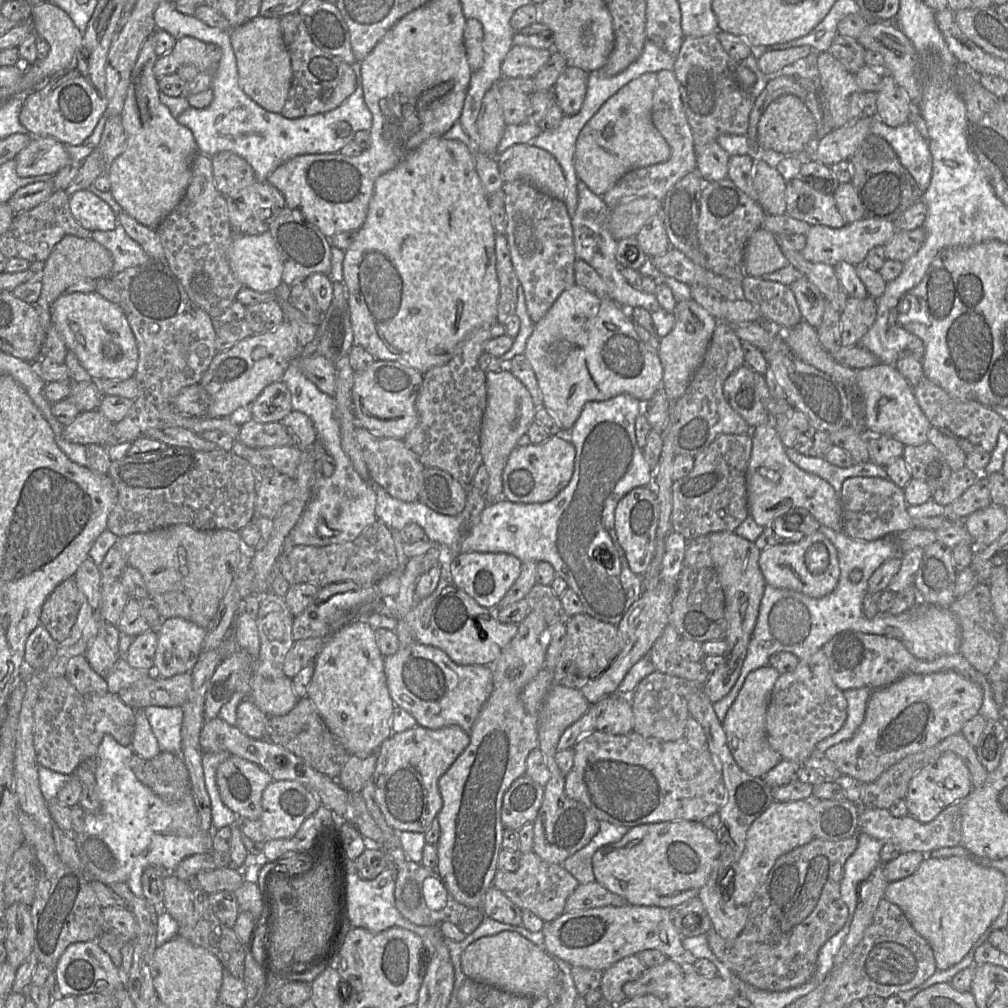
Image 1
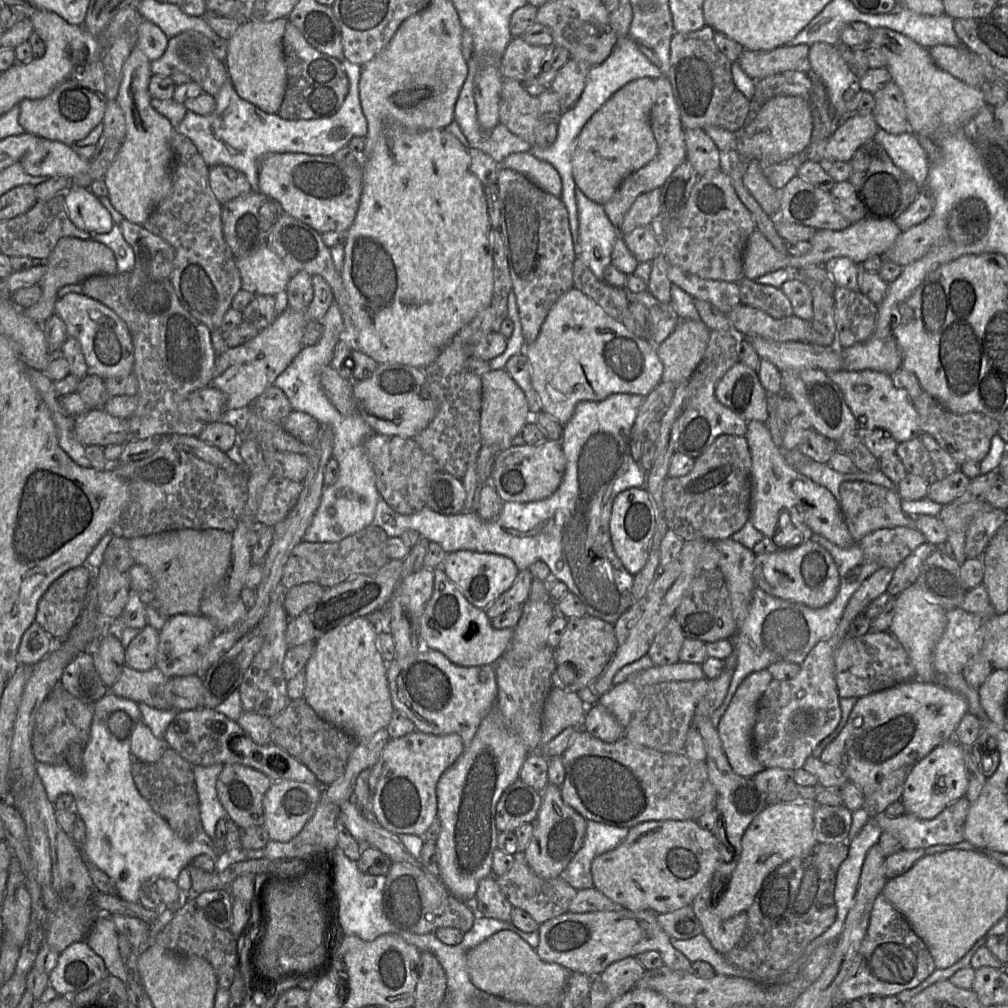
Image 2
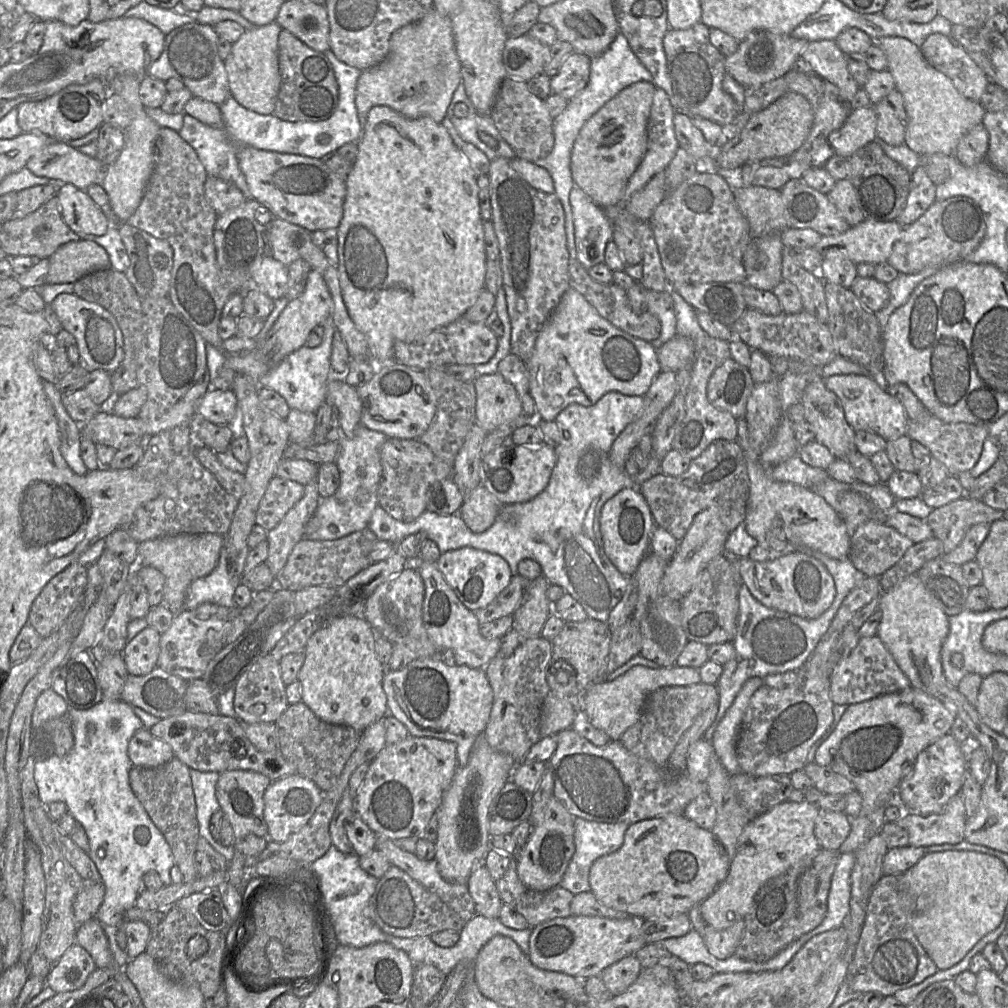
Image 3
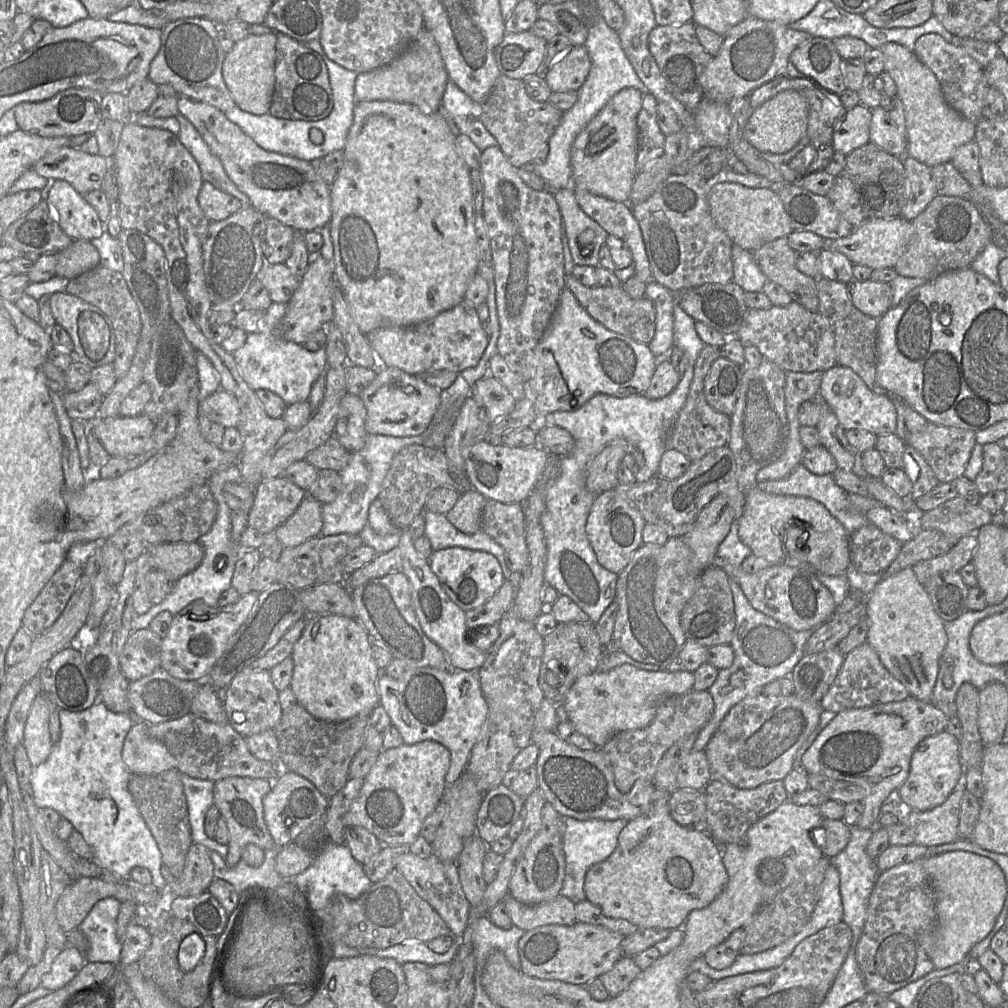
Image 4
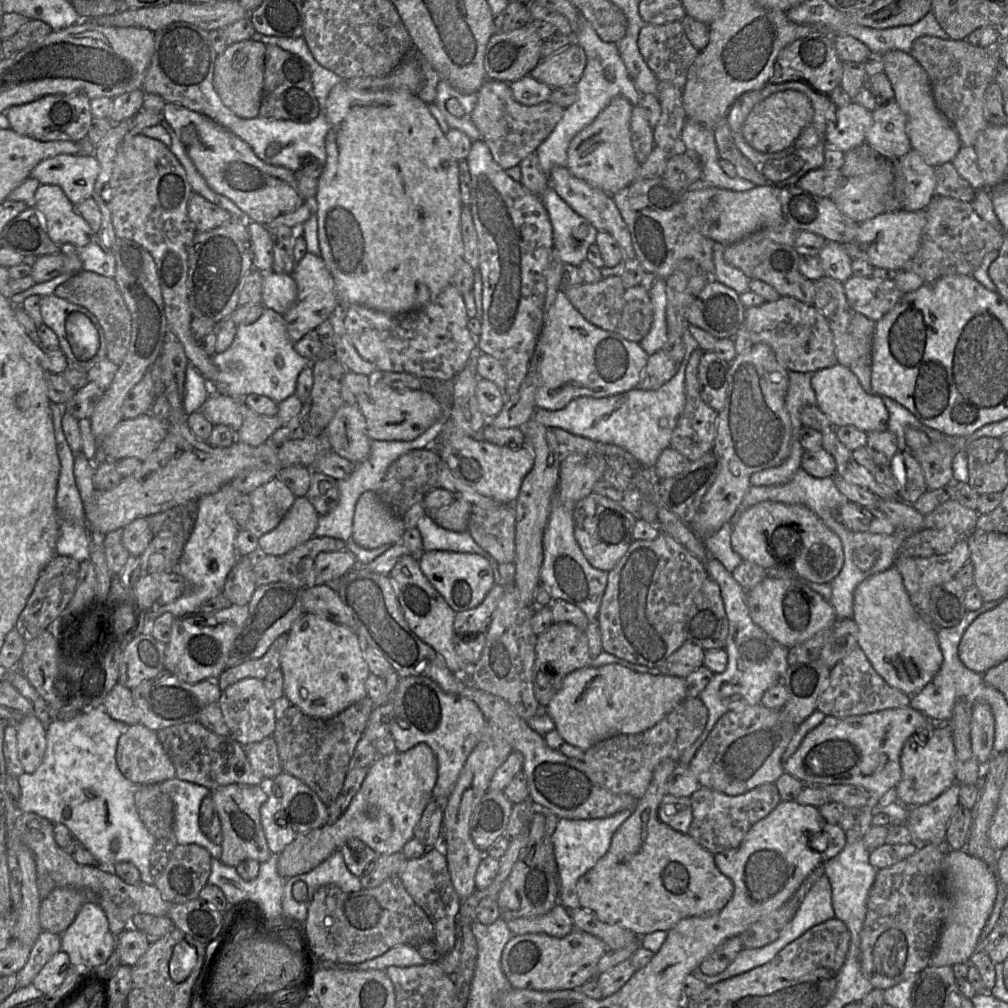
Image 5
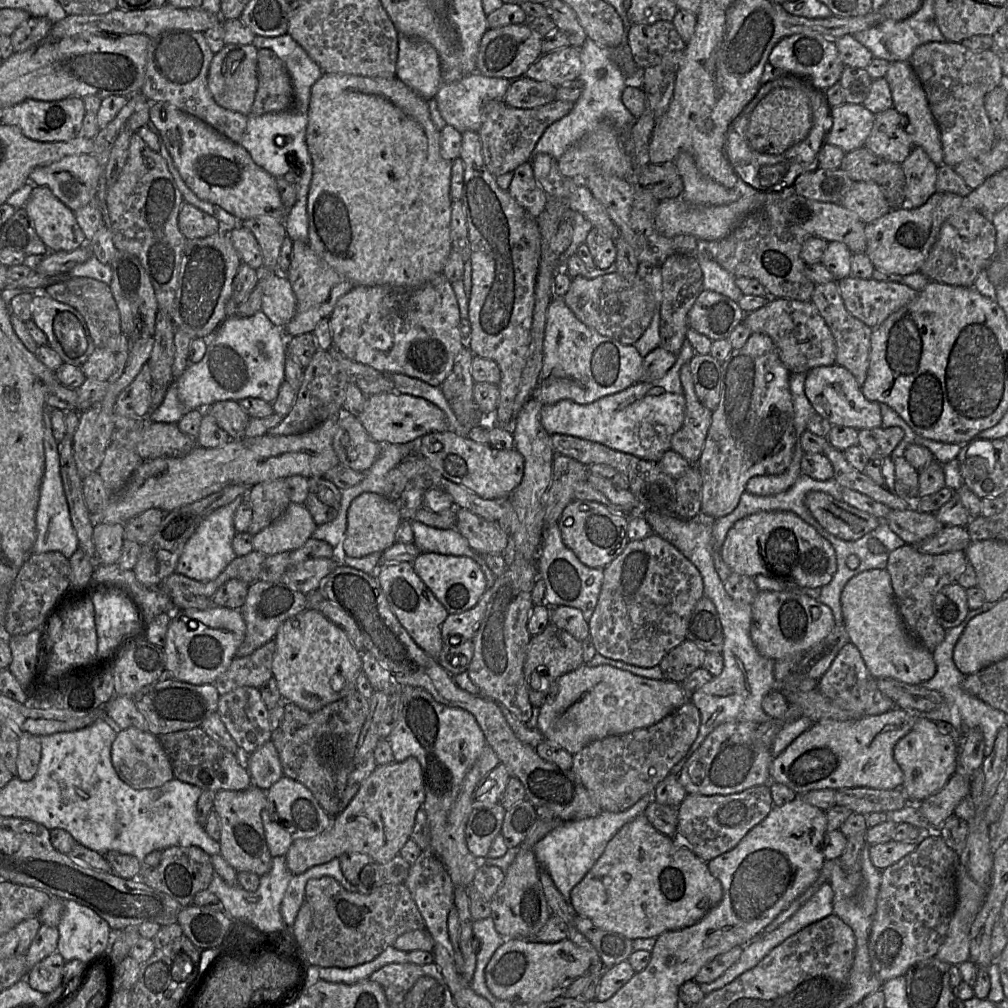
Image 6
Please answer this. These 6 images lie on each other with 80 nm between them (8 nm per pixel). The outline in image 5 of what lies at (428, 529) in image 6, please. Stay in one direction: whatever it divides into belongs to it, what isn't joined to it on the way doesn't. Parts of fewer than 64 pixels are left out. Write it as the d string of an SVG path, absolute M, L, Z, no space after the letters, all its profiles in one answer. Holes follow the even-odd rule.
M428 514L421 517L416 527L422 537L425 552L444 550L459 553L473 553L491 557L472 538L469 532L450 531L440 527Z

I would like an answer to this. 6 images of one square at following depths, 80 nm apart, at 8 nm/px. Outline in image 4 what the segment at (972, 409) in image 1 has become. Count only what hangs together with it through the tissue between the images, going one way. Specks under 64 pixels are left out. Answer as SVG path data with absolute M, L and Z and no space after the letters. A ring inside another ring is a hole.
M928 423L923 432L907 433L906 444L915 448L933 470L940 483L953 482L963 476L976 442L976 432Z

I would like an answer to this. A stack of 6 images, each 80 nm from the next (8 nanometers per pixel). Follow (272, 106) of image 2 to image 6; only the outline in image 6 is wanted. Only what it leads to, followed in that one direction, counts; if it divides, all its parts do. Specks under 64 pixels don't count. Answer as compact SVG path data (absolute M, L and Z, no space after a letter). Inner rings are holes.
M227 44L214 54L207 85L215 102L224 109L250 116L258 88L258 49L253 44Z

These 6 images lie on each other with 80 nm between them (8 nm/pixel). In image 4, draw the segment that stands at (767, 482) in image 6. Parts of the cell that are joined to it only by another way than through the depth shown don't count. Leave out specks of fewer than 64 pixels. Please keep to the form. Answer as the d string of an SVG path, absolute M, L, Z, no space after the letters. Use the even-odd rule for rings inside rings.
M789 424L789 436L785 452L777 461L757 472L757 483L778 480L789 475L801 463L805 450L799 432L790 430Z

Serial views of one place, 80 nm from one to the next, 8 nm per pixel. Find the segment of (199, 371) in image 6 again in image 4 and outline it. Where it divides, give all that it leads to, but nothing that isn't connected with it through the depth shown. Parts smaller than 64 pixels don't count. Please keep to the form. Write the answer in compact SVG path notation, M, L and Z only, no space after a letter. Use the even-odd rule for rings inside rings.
M272 302L259 320L257 329L248 333L244 345L232 354L241 377L251 389L269 390L281 397L288 406L308 400L313 384L328 368L328 361L325 346L311 352L301 344L277 336L276 326L282 319L286 306L284 303Z

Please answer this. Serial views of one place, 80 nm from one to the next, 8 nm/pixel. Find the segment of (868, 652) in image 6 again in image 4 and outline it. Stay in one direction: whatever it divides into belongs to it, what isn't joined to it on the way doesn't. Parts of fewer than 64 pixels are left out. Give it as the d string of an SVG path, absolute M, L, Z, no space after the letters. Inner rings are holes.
M912 568L903 569L878 582L866 597L865 605L866 619L869 623L866 642L876 651L889 673L904 685L911 697L930 701L939 671L939 660L947 643L947 635L944 621L934 610L924 585L919 583Z

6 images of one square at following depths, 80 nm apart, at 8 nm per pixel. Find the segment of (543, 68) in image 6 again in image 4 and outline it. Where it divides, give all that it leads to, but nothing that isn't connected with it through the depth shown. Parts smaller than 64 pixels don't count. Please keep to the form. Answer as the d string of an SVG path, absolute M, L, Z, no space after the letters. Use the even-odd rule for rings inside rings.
M572 46L541 74L552 92L578 92L589 74L590 66L584 46Z

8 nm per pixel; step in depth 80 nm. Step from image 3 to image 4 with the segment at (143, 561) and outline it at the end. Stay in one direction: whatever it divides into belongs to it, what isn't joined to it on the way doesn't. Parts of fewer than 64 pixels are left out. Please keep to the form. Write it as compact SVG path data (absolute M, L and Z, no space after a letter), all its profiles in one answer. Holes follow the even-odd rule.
M197 542L160 543L149 546L154 568L162 570L174 580L195 570L204 556L203 547Z

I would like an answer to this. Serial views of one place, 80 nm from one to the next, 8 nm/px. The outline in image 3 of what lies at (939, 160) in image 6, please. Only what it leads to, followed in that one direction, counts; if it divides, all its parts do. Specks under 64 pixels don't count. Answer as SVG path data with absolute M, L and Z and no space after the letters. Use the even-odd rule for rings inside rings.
M882 37L873 41L887 57L887 70L901 93L907 114L905 144L918 155L940 153L954 155L961 138L982 122L986 110L981 103L964 97L950 78L936 70L924 58L920 48L906 38Z

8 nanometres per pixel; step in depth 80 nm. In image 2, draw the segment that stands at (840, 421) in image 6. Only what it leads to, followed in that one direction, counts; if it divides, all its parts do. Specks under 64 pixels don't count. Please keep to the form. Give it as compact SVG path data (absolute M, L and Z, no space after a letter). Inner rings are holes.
M843 369L827 373L842 390L845 401L862 432L882 431L899 443L914 438L920 439L922 432L914 402L905 389L894 386L892 375L874 370Z

